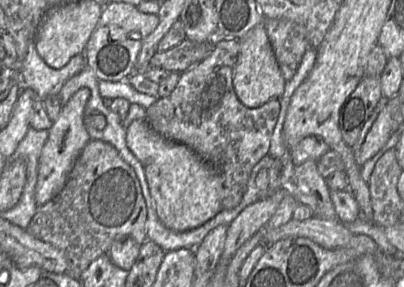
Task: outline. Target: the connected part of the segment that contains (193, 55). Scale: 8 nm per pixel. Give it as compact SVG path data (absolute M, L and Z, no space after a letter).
M184 39L180 44L164 52L156 52L150 59L149 67L181 74L210 56L213 49L214 42L212 40L195 42Z

